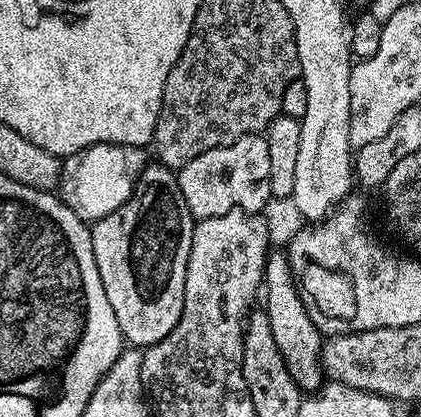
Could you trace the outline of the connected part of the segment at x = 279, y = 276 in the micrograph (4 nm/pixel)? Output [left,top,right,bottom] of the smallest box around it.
[263,250,323,394]

